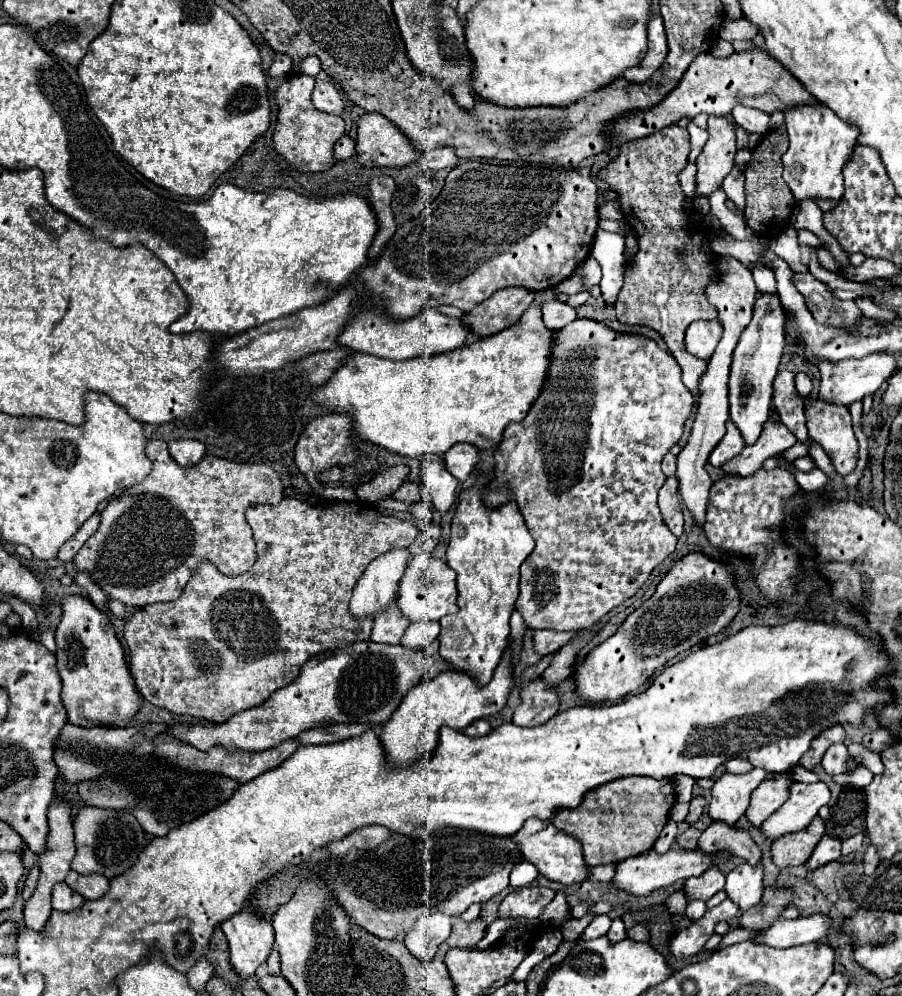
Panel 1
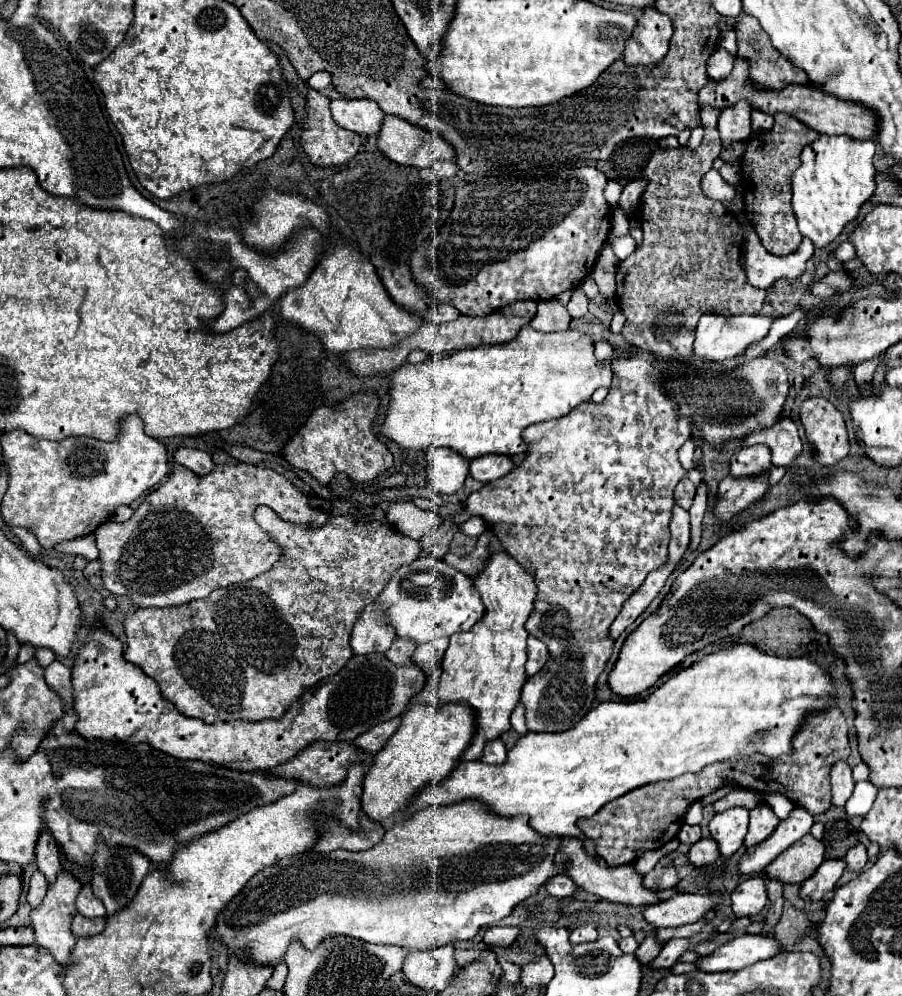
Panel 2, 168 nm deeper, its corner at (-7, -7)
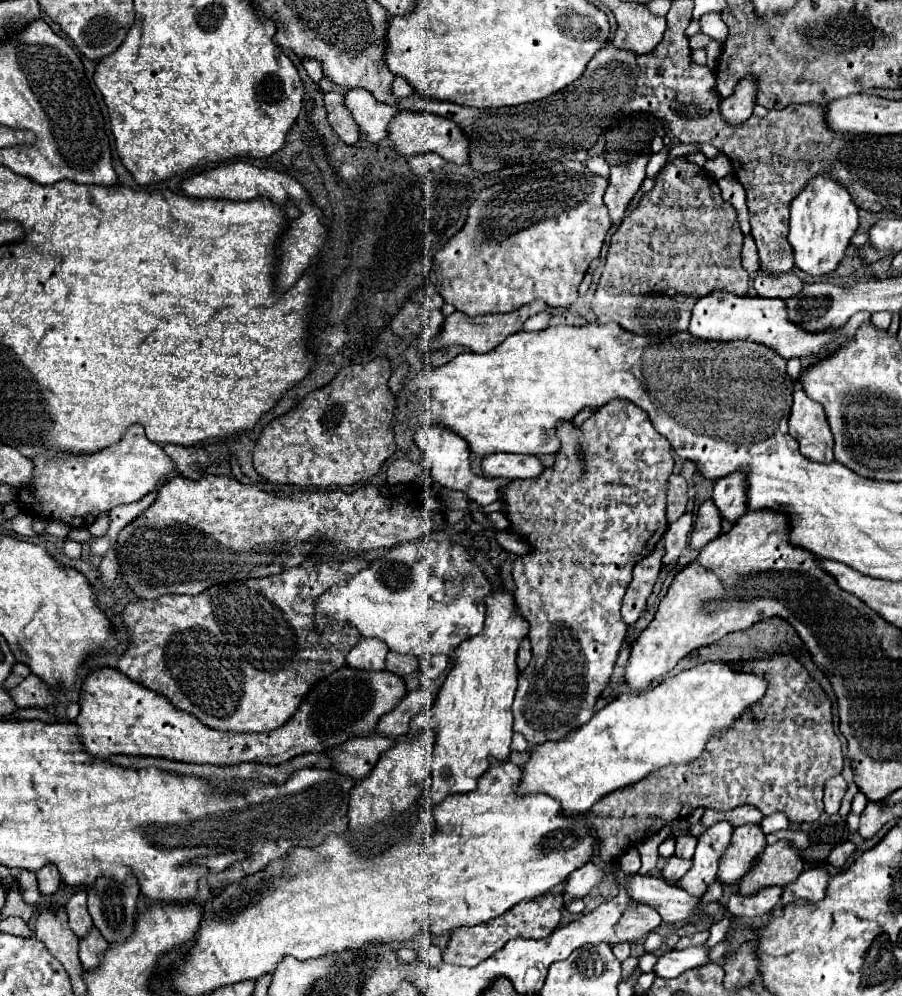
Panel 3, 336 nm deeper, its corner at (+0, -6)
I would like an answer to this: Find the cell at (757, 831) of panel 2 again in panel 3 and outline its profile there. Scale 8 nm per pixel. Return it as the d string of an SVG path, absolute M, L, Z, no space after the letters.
M748 824L734 828L728 850L720 858L718 880L726 886L736 886L740 878L752 868L754 860L766 846L766 838L760 832L760 826Z

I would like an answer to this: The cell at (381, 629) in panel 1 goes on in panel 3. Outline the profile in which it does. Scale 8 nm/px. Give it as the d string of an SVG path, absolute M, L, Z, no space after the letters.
M388 652L388 656L386 656L386 670L392 672L392 674L398 674L398 676L406 676L406 674L418 670L418 660L414 656Z

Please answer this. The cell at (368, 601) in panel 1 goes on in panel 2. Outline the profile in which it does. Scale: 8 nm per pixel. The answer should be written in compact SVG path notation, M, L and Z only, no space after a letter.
M375 601L369 603L363 609L363 615L355 621L353 633L351 633L351 647L355 655L367 655L367 653L385 653L395 639L395 631L379 619L379 611L375 611Z

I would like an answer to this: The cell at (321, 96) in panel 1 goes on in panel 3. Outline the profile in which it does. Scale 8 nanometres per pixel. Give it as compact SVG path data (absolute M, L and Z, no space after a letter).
M354 88L346 92L346 106L352 112L360 128L360 138L368 142L380 142L388 136L388 124L400 110L396 104L376 100L368 90Z

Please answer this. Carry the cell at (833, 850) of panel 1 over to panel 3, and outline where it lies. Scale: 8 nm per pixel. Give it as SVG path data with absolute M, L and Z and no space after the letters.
M806 868L792 884L784 888L782 904L792 904L798 900L820 902L826 896L828 872L824 868Z

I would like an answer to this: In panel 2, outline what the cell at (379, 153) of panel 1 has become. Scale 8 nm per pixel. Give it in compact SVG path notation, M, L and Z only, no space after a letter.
M385 115L377 135L377 149L399 165L425 169L439 159L453 159L453 149L435 133L423 131L399 117Z

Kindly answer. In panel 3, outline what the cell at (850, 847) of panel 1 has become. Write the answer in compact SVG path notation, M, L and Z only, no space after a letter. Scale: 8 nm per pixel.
M844 842L844 844L836 846L836 848L828 854L826 862L832 864L832 866L836 866L836 868L844 868L846 862L852 858L854 852L856 852L856 846L854 846L852 842Z

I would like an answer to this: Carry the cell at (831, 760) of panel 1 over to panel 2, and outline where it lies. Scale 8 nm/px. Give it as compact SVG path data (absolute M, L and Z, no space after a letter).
M837 761L831 769L831 793L833 793L833 805L843 807L847 799L851 797L855 787L855 781L851 777L851 767L847 761Z

